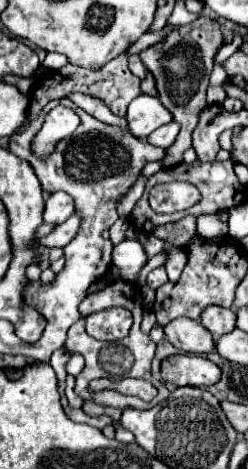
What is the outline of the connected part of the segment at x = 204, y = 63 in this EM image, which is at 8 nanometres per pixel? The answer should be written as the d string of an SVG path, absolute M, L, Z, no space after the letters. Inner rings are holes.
M204 16L204 20L194 20L192 24L176 28L168 38L138 54L156 80L160 102L172 112L174 120L180 124L180 134L176 142L166 150L164 168L182 162L184 150L192 146L192 132L194 126L198 124L198 112L204 110L206 106L206 88L212 72L212 58L222 46L224 46L224 38L220 32L220 22Z

